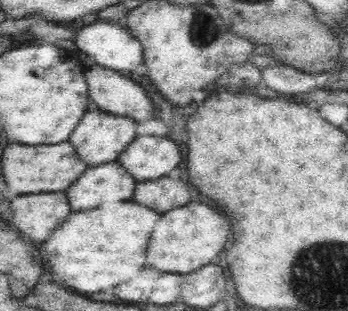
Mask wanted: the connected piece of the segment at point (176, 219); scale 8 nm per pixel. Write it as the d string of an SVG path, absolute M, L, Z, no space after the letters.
M189 203L179 209L171 209L169 213L163 213L155 225L147 249L147 265L167 273L191 273L211 263L223 251L229 231L231 227L227 219L223 219L223 215L219 215L209 205Z

